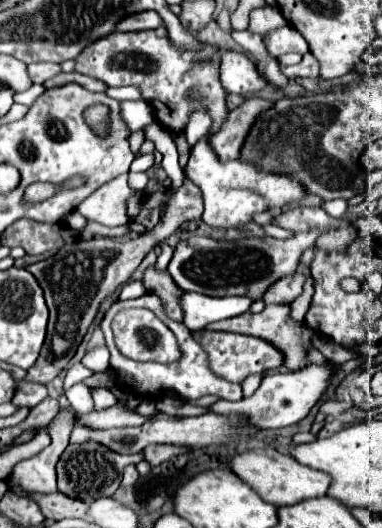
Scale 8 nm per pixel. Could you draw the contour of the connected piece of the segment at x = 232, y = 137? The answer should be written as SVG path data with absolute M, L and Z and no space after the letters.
M249 98L235 110L231 110L231 116L227 116L227 124L223 124L223 128L219 128L219 132L209 136L211 148L215 148L215 152L221 160L235 160L239 156L239 150L243 146L243 140L245 140L251 124L271 104L273 102L269 102L269 100Z

